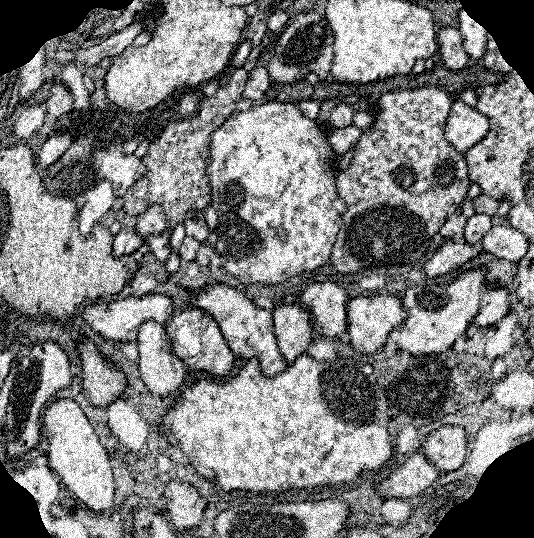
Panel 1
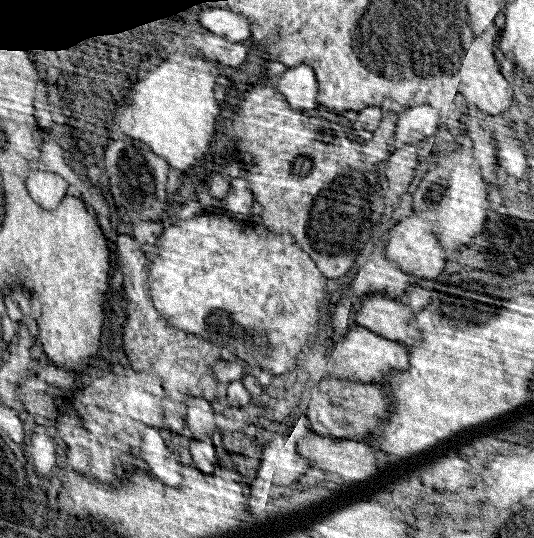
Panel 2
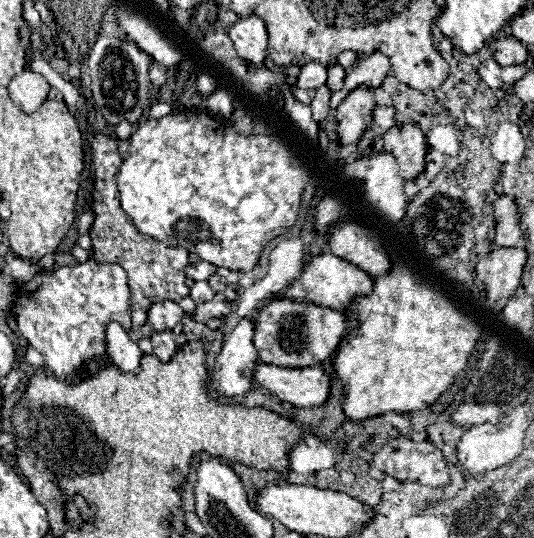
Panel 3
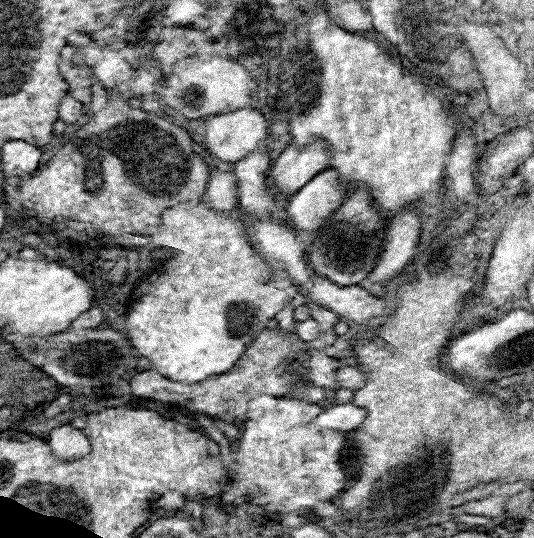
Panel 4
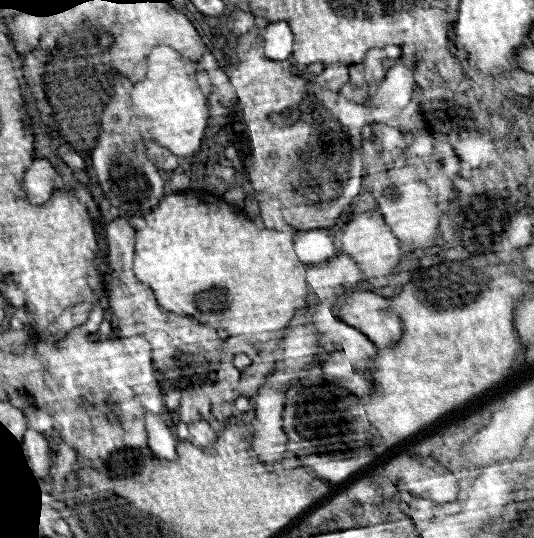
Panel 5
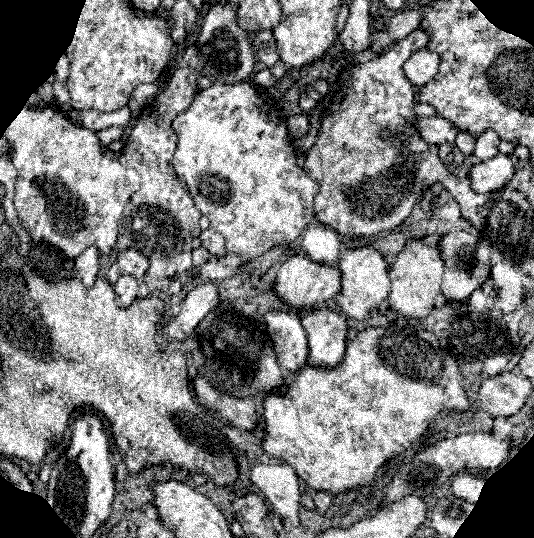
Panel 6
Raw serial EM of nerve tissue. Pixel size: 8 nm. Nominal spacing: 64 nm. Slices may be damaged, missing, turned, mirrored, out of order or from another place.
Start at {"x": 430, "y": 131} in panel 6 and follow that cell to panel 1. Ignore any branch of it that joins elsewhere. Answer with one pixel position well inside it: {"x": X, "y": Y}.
{"x": 489, "y": 207}

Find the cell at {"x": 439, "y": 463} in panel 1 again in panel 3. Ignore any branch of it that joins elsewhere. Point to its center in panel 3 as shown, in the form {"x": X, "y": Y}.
{"x": 507, "y": 234}

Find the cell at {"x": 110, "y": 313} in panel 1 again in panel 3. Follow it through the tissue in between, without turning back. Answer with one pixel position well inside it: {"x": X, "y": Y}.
{"x": 232, "y": 374}

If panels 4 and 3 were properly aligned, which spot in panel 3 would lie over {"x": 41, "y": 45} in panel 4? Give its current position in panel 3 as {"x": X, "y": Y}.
{"x": 368, "y": 24}

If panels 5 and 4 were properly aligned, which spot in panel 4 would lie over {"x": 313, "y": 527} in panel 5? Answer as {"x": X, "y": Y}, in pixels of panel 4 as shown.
{"x": 480, "y": 281}

